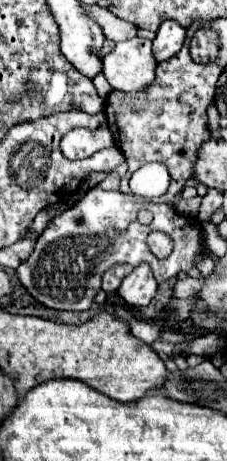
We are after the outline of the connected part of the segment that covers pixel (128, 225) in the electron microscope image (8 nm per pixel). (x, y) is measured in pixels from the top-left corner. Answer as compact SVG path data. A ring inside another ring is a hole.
M99 186L91 188L73 208L61 212L47 224L43 234L35 240L35 248L29 260L21 262L17 268L19 282L37 302L41 302L47 308L81 312L91 308L95 294L101 290L101 276L113 264L129 262L131 266L137 266L141 262L147 262L159 284L169 278L175 278L181 270L185 272L193 268L195 260L203 256L203 240L199 224L179 214L173 220L175 212L167 206L161 206L155 208L157 214L153 222L149 226L143 226L137 222L137 212L141 208L143 202L135 202L129 194L107 192L101 190ZM169 228L177 228L177 232L171 232ZM153 230L167 232L175 242L175 250L165 260L157 260L147 250L145 236Z

